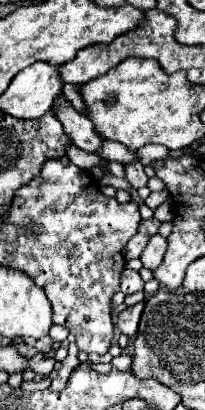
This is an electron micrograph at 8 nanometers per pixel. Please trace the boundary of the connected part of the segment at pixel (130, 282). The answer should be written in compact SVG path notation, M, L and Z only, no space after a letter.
M126 268L122 272L122 292L124 294L134 294L134 292L138 292L142 288L144 288L144 280L140 278L140 274L136 270Z

